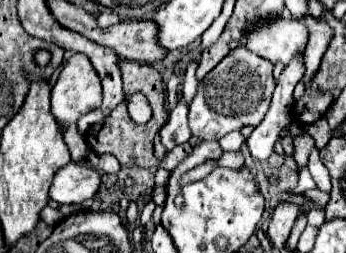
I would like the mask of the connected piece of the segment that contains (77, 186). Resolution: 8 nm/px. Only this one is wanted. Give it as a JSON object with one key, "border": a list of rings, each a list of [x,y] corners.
{"border":[[[69,162],[55,174],[49,198],[57,204],[81,204],[97,194],[101,186],[99,174],[95,170],[89,170],[87,166]]]}

